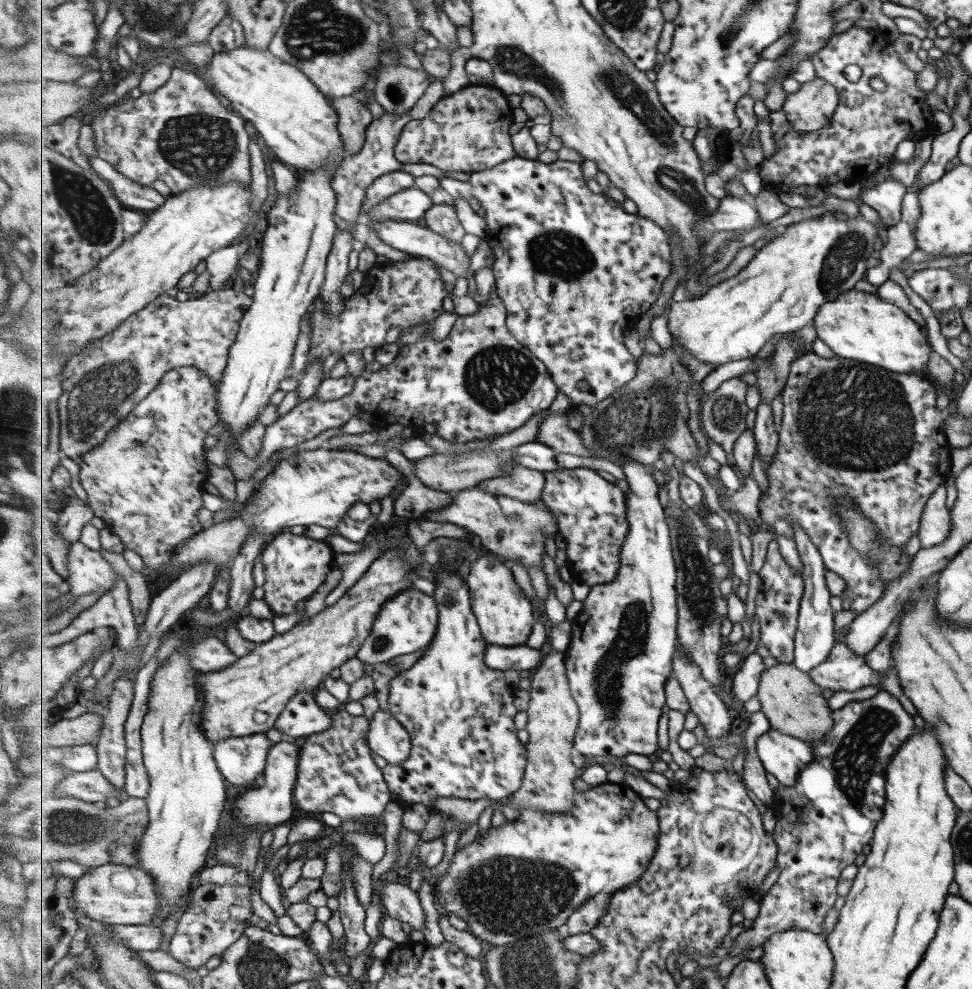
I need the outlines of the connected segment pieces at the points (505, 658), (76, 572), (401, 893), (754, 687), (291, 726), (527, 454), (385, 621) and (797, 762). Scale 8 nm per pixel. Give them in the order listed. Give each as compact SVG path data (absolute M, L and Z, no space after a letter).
M491 645L487 647L486 662L493 670L531 670L539 668L543 658L539 648L525 645L504 647Z
M80 540L71 545L66 561L68 584L75 596L97 592L104 594L113 589L116 573L111 562L101 552L87 548Z
M393 877L377 879L374 890L379 890L381 904L387 909L387 918L395 918L409 924L411 930L423 930L425 912L419 902L419 894L400 884Z
M753 652L747 656L744 663L731 672L730 681L734 699L744 703L753 696L758 696L761 676L765 670L765 662L761 654Z
M303 692L283 710L276 726L277 730L293 740L333 728L333 718L317 704L314 693Z
M530 442L527 444L519 445L513 450L513 458L517 465L531 468L531 470L540 471L554 471L561 469L556 463L557 450L553 450L551 446L547 444L541 444L541 442Z
M414 588L407 590L383 606L371 637L357 652L357 659L375 666L380 662L393 660L397 656L413 654L417 650L428 648L438 636L439 622L440 612L437 601Z
M773 728L761 735L758 754L766 770L785 786L795 786L803 768L814 759L810 743Z

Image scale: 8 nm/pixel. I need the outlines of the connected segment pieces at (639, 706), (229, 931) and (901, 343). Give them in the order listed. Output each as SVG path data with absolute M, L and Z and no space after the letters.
M621 458L619 466L625 474L627 484L629 484L629 492L626 496L627 508L629 508L629 519L631 523L631 532L627 534L626 543L623 544L622 551L622 568L619 575L613 580L613 583L599 585L590 590L589 596L583 601L582 610L577 618L571 622L572 640L567 648L568 658L566 660L567 676L570 677L571 691L574 694L575 701L578 702L580 709L580 722L578 735L575 737L574 748L586 757L607 756L627 756L628 754L643 754L643 756L651 756L659 750L659 730L661 716L663 716L663 708L667 705L668 699L666 694L667 680L675 675L673 668L675 648L679 643L678 636L678 562L674 557L674 543L671 540L670 524L667 523L666 511L661 502L659 502L659 484L655 478L656 469L651 464L641 464L633 458Z
M199 885L191 892L186 910L180 917L168 950L179 962L188 967L203 968L211 958L221 956L231 944L235 944L251 924L254 908L252 889L249 885Z
M853 289L845 291L830 303L822 304L813 320L816 336L830 348L835 356L839 356L841 359L871 364L899 374L926 376L927 361L932 354L931 347L927 342L926 329L919 327L894 304L883 302L879 296L873 293Z

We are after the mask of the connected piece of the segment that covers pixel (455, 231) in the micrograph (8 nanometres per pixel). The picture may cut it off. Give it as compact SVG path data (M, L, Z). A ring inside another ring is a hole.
M435 205L426 213L423 220L419 222L437 232L437 234L459 242L463 240L463 236L466 233L455 205Z

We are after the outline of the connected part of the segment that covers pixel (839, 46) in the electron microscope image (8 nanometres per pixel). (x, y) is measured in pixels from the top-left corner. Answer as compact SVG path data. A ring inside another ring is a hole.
M849 27L844 32L835 33L826 46L812 56L811 64L816 76L823 77L827 83L835 88L838 95L838 105L834 112L830 124L819 128L813 132L798 132L790 126L782 138L774 142L776 154L772 158L763 158L759 165L761 178L764 180L766 188L775 189L776 187L787 188L788 186L821 186L830 185L839 180L859 180L876 172L879 167L888 168L897 144L903 140L910 140L914 143L924 139L933 139L937 132L933 121L935 110L927 104L927 94L915 86L916 73L912 72L895 53L890 52L888 40L885 39L883 32L868 30L857 27ZM847 64L855 64L861 70L861 76L857 82L849 82L843 76L843 68ZM871 77L881 78L885 84L883 92L875 92L869 86Z

